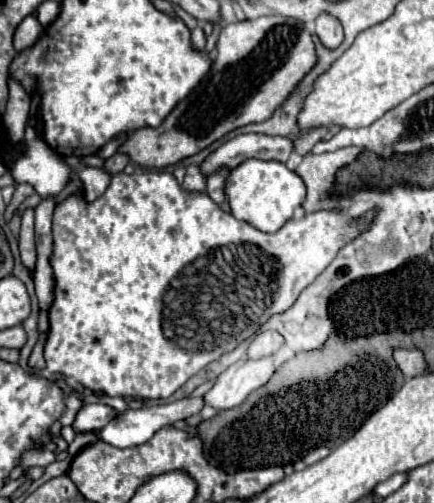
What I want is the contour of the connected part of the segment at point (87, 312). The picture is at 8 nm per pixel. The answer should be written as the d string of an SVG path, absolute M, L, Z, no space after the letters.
M143 170L143 172L137 172L137 176L135 176L135 174L129 176L129 174L121 172L121 174L113 176L109 188L107 188L97 200L93 200L93 202L85 202L81 194L73 194L73 198L65 198L65 202L59 202L59 204L55 206L55 214L53 214L53 240L55 240L55 250L53 250L51 266L53 266L53 270L55 270L55 300L53 300L53 306L51 306L51 310L49 310L49 328L51 328L51 332L49 332L49 336L47 336L47 346L45 346L47 370L49 370L49 372L57 372L57 374L61 374L61 376L71 376L71 378L75 378L77 382L81 382L85 388L91 388L95 394L101 392L101 394L107 394L107 396L121 396L121 398L135 396L135 398L143 398L143 400L169 398L177 388L181 388L191 376L195 376L199 370L203 370L209 362L217 360L217 358L219 358L221 354L225 354L225 352L231 352L233 348L237 348L239 342L243 342L243 340L247 340L251 334L255 334L255 332L269 320L269 316L279 314L279 312L285 312L285 310L297 300L297 296L301 294L301 290L307 288L307 286L331 264L331 260L337 256L337 252L339 252L343 246L347 246L347 244L353 242L359 234L363 234L365 230L371 228L373 218L375 218L375 210L367 210L361 218L351 220L351 218L347 218L347 214L341 212L341 210L317 210L317 212L313 212L313 214L305 214L302 207L299 207L295 210L293 218L286 222L281 230L277 230L277 232L273 232L273 234L267 234L267 232L261 232L261 230L257 230L257 228L253 228L251 224L247 224L247 222L243 222L243 220L233 218L233 214L223 212L205 192L187 192L187 190L183 190L171 172L145 172L145 170Z

